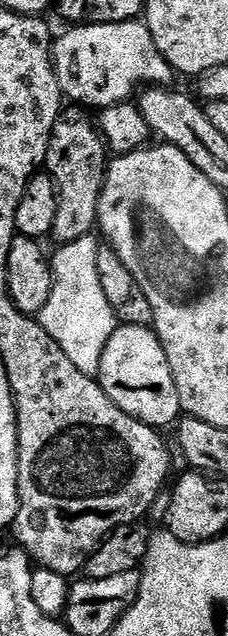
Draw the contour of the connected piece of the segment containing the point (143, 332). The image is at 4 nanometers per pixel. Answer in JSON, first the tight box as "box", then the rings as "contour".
{"box":[97,324,180,429],"contour":[[[124,324],[116,327],[101,354],[97,379],[108,398],[122,412],[150,428],[170,429],[180,419],[179,395],[173,382],[169,358],[158,335],[148,325]]]}

